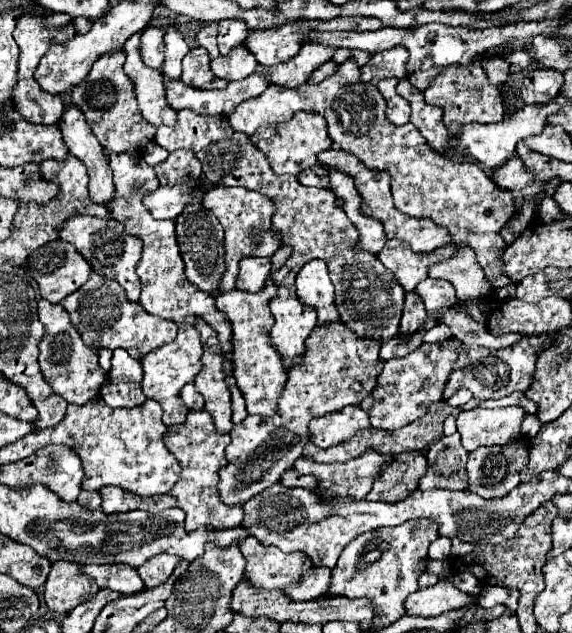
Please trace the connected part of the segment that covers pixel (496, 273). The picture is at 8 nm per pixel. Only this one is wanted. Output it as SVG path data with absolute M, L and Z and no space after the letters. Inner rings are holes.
M498 232L470 233L470 247L476 251L478 263L486 271L486 277L496 285L496 289L514 285L514 281L510 281L510 277L506 277L506 273L504 273L502 255L506 249L506 241Z

